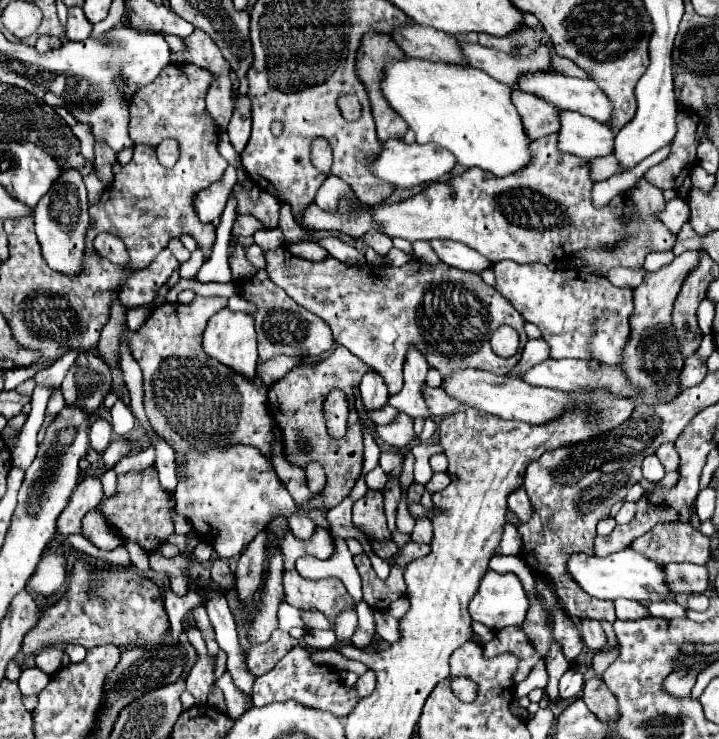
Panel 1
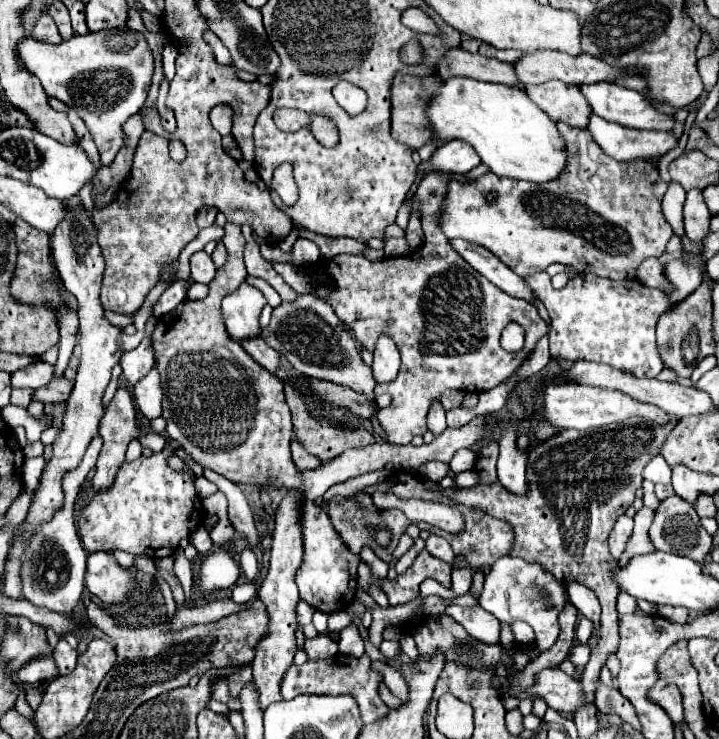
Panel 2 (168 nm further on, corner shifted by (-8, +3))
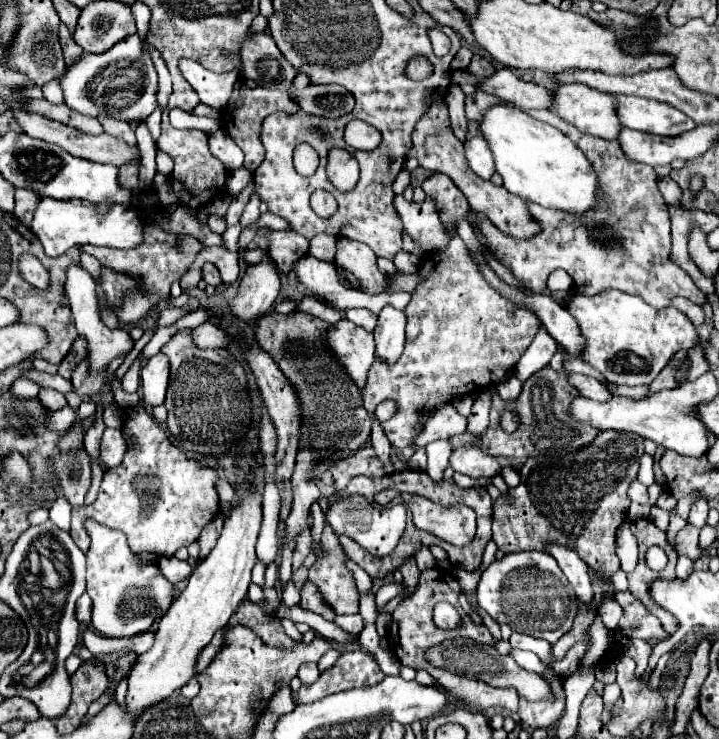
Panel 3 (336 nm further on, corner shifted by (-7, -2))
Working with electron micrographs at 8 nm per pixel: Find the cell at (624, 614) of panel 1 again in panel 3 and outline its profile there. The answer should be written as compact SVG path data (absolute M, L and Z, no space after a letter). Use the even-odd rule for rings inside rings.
M603 600L601 606L599 606L599 612L601 612L601 618L605 622L607 628L617 628L621 616L623 616L623 608L615 602L615 600Z

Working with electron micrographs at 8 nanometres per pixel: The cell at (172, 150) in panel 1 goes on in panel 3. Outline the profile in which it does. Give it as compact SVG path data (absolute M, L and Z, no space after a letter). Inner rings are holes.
M159 150L157 152L157 172L159 174L163 174L163 176L169 176L171 174L171 170L173 170L173 158L167 154L167 152L163 152L163 150Z

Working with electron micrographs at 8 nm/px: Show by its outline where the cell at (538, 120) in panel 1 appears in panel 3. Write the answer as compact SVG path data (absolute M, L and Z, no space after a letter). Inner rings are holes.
M561 84L555 90L551 90L551 94L553 94L553 102L549 110L555 112L565 122L571 122L571 126L579 128L581 132L597 138L605 138L605 140L615 140L615 136L619 134L621 124L619 124L611 94L597 92L585 84Z

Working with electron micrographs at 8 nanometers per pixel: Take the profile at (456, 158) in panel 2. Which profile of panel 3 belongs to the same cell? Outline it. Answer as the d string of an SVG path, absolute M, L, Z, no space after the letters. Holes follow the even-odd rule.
M481 136L469 138L469 140L465 140L463 148L465 148L465 158L467 158L467 162L469 162L469 168L471 168L477 176L489 180L491 174L495 172L495 164L493 164L491 152L489 152L485 140L483 140Z

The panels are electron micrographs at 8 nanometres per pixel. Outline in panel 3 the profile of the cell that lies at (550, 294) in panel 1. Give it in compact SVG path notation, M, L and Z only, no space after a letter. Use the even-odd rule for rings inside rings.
M603 290L591 298L573 294L565 302L565 308L585 334L583 362L615 384L651 384L677 350L691 348L699 340L691 320L683 312L673 306L667 310L655 310L653 306L647 306L643 298L621 290Z

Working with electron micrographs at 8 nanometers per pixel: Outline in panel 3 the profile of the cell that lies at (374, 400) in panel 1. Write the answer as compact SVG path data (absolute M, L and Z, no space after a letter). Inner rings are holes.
M391 306L379 312L375 336L375 356L387 364L395 364L405 348L405 314Z

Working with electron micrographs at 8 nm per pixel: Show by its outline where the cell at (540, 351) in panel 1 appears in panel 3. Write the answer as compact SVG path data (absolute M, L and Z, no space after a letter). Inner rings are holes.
M447 404L447 406L439 406L439 410L435 410L435 414L431 414L425 430L419 434L419 438L413 444L427 446L435 438L449 440L451 436L459 436L465 432L467 432L467 418L461 416L453 404Z

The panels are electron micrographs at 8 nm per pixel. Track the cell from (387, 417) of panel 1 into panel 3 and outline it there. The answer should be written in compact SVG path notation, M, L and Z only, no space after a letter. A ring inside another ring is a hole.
M251 346L249 350L243 350L245 354L245 360L249 362L249 366L253 368L253 374L257 376L257 384L261 388L261 394L263 394L263 400L267 404L267 410L269 410L269 416L271 416L271 422L275 426L275 432L277 432L277 450L275 450L275 484L277 484L277 490L281 494L281 512L279 512L279 518L285 520L289 510L291 510L291 486L289 486L289 478L293 474L293 468L295 468L295 458L297 458L297 450L299 450L299 436L301 436L301 428L303 428L303 416L301 416L301 400L299 400L299 394L297 394L297 388L289 382L289 378L281 372L281 368L277 366L277 362L267 354L263 352L261 348L257 346Z

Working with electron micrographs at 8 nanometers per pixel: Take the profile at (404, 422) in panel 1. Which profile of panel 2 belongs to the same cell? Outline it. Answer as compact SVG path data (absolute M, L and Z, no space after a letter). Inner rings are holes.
M432 171L432 173L428 173L428 175L420 181L418 191L416 191L416 195L412 197L412 203L416 203L416 201L422 203L424 243L422 243L422 247L420 247L420 255L418 255L418 251L412 251L412 253L408 253L408 255L404 255L404 257L392 257L392 259L382 259L382 261L370 261L370 259L366 259L364 255L340 254L332 258L332 261L330 261L330 269L328 269L328 261L326 263L327 267L322 267L324 273L332 278L332 283L336 287L334 295L330 295L328 303L334 307L336 315L344 321L344 325L346 325L350 331L360 331L360 329L382 329L382 333L392 335L394 341L396 341L396 345L400 345L402 365L400 365L400 373L398 373L396 381L392 381L392 383L388 383L388 385L376 385L376 389L374 389L374 393L390 393L390 395L392 395L392 403L390 403L390 407L378 411L378 419L380 419L380 425L386 429L386 433L388 433L388 437L390 437L390 443L396 443L396 445L408 445L408 443L412 441L412 437L416 437L416 435L424 435L424 433L428 431L428 427L426 427L426 415L428 415L428 409L430 409L430 405L432 405L434 401L440 399L440 395L442 395L446 389L462 389L462 391L466 391L466 393L474 393L474 391L480 393L480 391L488 391L488 389L500 385L504 379L508 379L508 377L518 369L518 365L522 363L522 359L526 357L526 353L532 351L534 345L536 345L536 341L548 331L548 329L546 329L546 323L540 319L540 315L538 315L538 311L536 311L534 305L528 305L526 301L508 297L504 291L496 289L486 277L482 277L478 271L474 271L474 269L472 269L472 267L470 267L470 265L468 265L468 263L466 263L466 261L452 249L450 239L448 239L448 237L442 233L442 229L440 229L440 215L442 215L440 209L444 209L444 197L446 197L444 193L448 193L448 183L450 183L450 175L444 175L444 173L440 173L440 171ZM514 321L516 321L518 325L522 325L524 331L526 331L526 345L524 345L524 351L518 351L516 355L512 355L512 353L508 353L508 351L504 351L504 349L500 347L500 335L502 335L504 327L506 327L508 323L514 323Z

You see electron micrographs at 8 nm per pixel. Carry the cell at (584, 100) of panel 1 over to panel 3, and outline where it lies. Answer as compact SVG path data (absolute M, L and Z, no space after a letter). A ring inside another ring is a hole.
M613 94L613 98L617 104L619 122L625 128L657 136L679 136L695 128L695 120L665 102L623 94Z

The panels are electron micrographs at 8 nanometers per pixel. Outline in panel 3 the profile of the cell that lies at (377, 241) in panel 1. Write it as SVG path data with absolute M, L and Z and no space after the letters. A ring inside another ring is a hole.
M401 250L399 254L395 254L393 264L397 266L397 270L399 270L399 272L413 274L413 272L417 272L417 268L419 268L419 258L417 258L415 254L407 254L405 250Z

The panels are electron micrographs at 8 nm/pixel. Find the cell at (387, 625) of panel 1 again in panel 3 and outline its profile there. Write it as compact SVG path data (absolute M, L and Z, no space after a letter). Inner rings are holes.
M457 638L457 640L447 640L447 642L441 642L441 644L435 644L435 646L427 648L425 658L427 658L429 666L451 670L453 674L467 676L467 678L479 678L481 682L487 682L489 686L515 688L519 692L519 696L529 700L529 702L553 698L553 690L551 690L549 682L543 680L539 674L523 670L521 666L515 664L515 660L511 656L501 656L493 646L479 644L479 642L473 642L469 638Z

